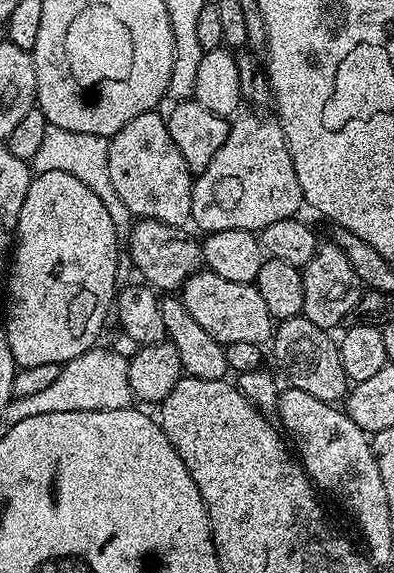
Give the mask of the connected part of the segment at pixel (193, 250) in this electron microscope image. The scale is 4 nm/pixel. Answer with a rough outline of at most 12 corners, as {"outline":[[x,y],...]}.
{"outline":[[139,219],[126,242],[141,279],[177,291],[201,267],[183,227]]}

